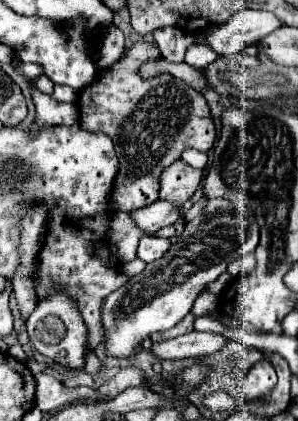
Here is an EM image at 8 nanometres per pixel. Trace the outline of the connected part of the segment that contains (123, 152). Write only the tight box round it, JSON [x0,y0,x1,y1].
[77,43,215,211]

